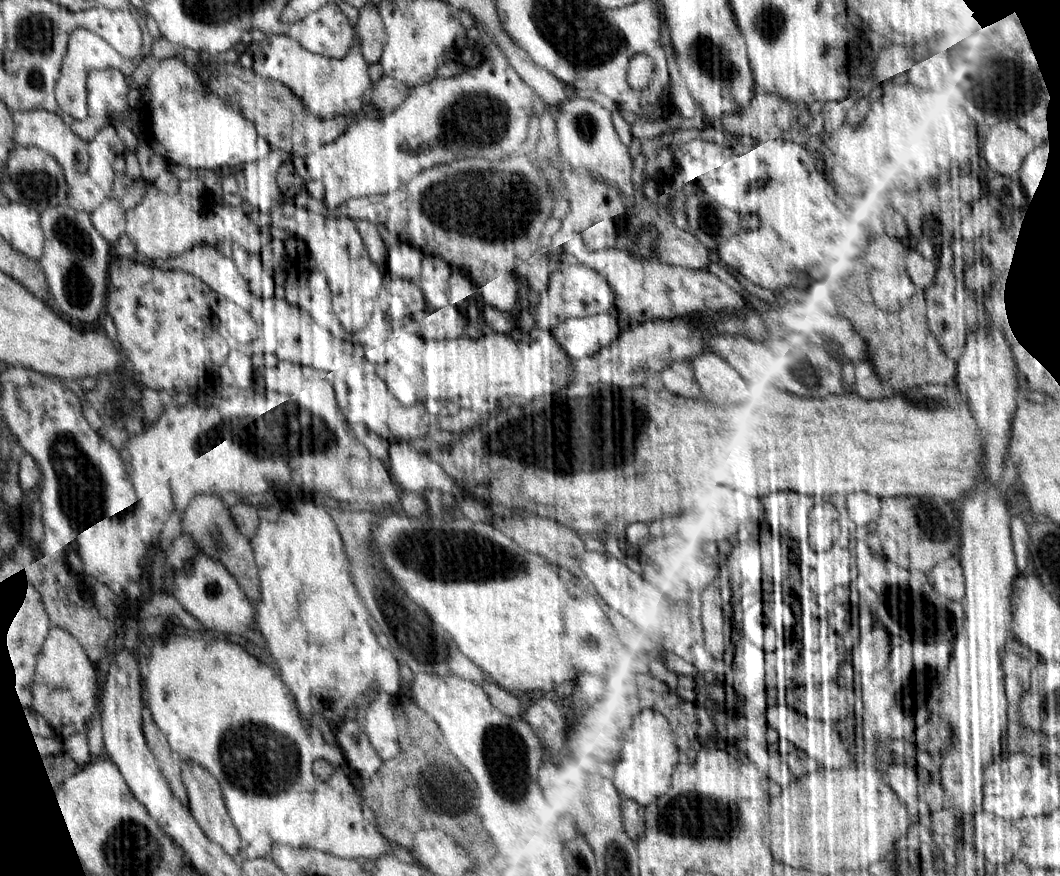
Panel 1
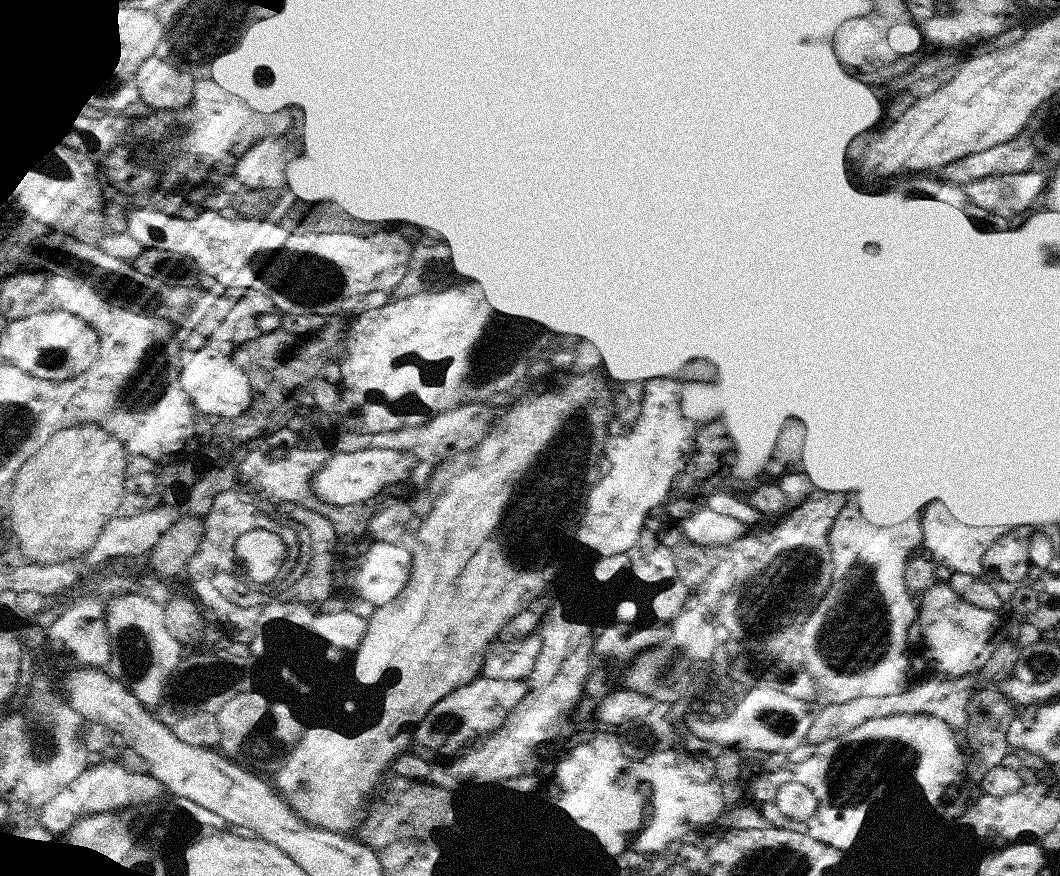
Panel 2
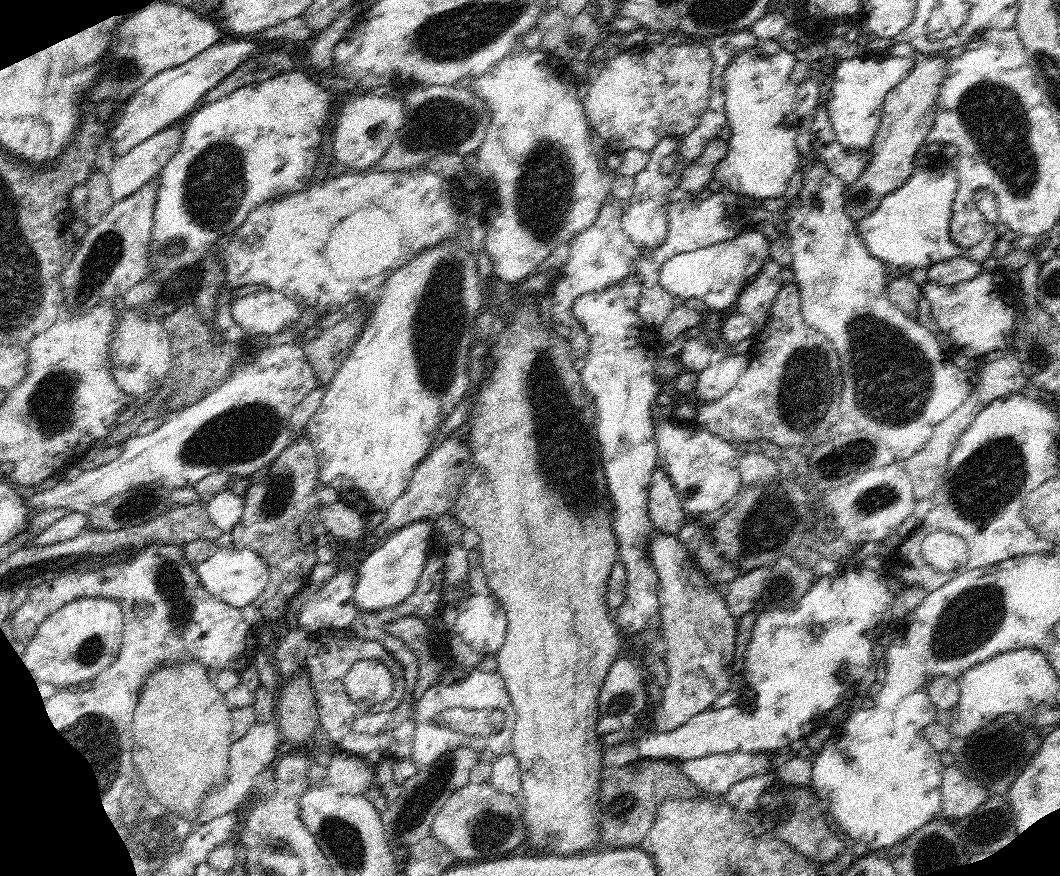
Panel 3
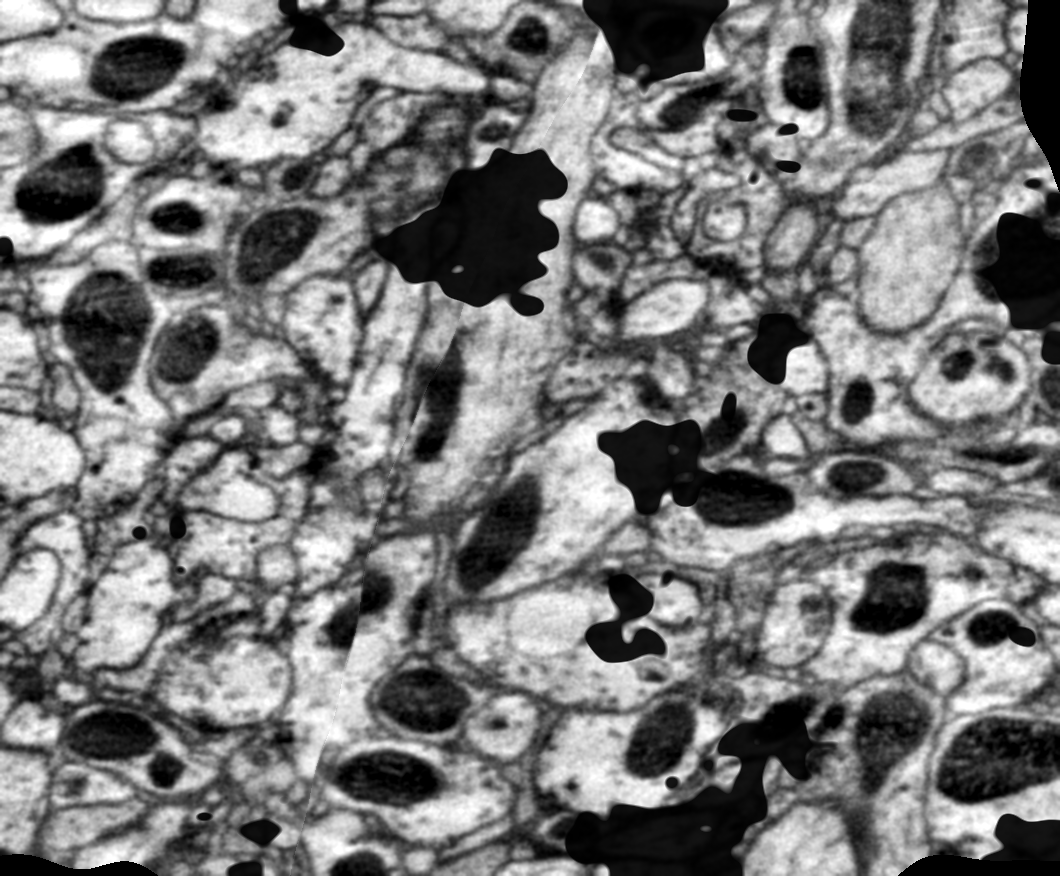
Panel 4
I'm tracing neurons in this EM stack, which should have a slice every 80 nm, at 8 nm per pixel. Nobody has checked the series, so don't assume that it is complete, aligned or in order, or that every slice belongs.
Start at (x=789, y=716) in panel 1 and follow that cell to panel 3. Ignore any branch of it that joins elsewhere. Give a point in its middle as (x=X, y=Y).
(x=250, y=754)

